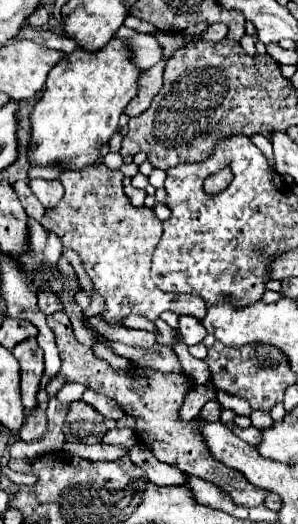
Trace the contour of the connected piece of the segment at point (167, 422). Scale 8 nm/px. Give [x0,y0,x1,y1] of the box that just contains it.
[46,310,268,506]

